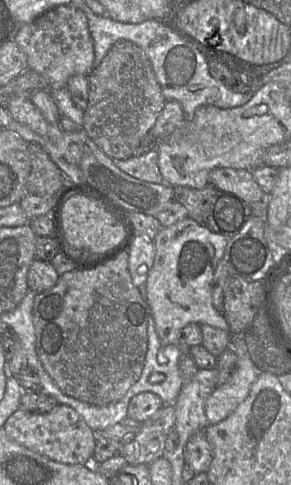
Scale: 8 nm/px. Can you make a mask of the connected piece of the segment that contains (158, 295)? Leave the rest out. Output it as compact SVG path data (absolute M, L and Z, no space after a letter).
M187 217L171 226L161 227L153 242L155 257L145 284L148 305L161 342L177 344L180 330L190 323L229 331L223 314L214 308L211 296L214 270L224 255L228 238Z

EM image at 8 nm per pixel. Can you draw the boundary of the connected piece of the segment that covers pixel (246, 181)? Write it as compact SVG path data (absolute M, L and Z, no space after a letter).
M214 168L209 173L209 183L218 190L231 193L248 203L265 201L267 197L255 181L252 171L246 169Z

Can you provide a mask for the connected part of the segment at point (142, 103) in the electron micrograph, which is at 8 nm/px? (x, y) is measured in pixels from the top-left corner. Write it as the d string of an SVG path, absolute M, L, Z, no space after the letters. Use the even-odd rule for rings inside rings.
M117 40L101 63L91 70L88 81L88 104L83 111L82 129L111 159L132 157L167 101L146 52L132 41Z

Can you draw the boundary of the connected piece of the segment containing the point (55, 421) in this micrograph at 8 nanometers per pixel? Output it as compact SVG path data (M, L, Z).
M58 404L47 414L17 409L3 426L7 436L27 449L66 465L91 465L97 434L70 406Z

